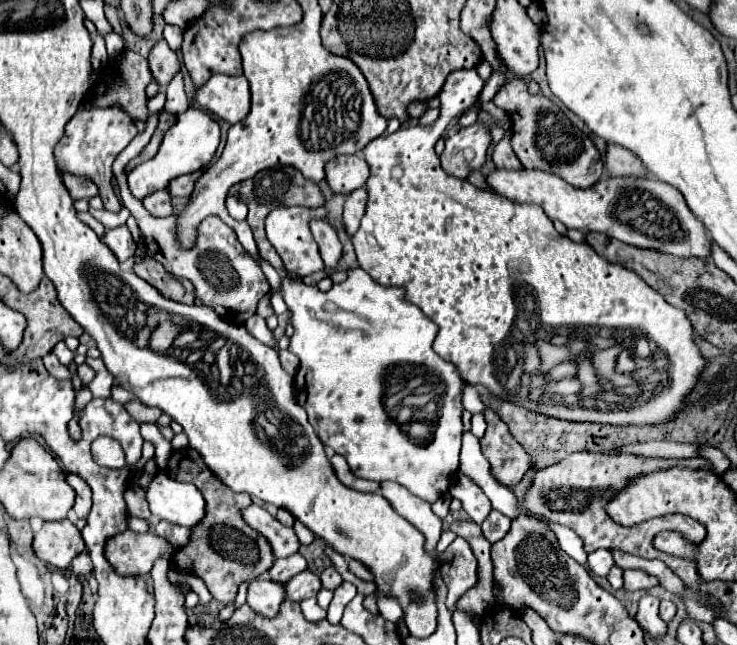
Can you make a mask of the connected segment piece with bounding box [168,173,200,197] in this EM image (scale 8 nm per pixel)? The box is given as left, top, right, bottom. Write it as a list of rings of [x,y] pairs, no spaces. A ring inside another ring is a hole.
[[[190,173],[186,179],[176,179],[176,183],[170,183],[170,195],[172,197],[190,197],[194,189],[194,181],[200,177],[200,173]]]

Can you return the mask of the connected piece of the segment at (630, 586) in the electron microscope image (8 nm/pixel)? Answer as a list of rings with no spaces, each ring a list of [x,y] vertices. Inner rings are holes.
[[[626,569],[624,571],[624,589],[628,589],[628,591],[650,589],[656,585],[658,585],[658,579],[648,575],[646,571],[638,571],[638,569]]]

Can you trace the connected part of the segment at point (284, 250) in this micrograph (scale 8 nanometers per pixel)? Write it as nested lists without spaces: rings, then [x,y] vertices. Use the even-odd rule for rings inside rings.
[[[280,207],[268,213],[266,217],[266,235],[268,241],[274,245],[278,255],[284,261],[284,267],[290,269],[290,273],[296,273],[300,277],[310,275],[314,271],[324,271],[322,257],[318,255],[318,245],[312,239],[308,219],[310,217],[326,217],[326,209],[306,209],[306,207]]]

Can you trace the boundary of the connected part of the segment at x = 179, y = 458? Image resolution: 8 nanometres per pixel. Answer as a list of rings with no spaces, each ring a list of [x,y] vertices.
[[[190,447],[172,451],[168,459],[168,475],[178,481],[194,483],[202,491],[202,497],[206,501],[206,515],[194,529],[190,529],[188,545],[176,549],[170,563],[176,571],[198,575],[216,601],[220,601],[222,605],[230,605],[244,581],[256,579],[274,563],[274,555],[266,537],[260,537],[260,533],[254,531],[242,517],[242,509],[246,509],[252,499],[246,493],[234,493],[226,489],[226,485],[222,485],[222,481],[218,481],[218,477],[210,473],[202,457],[198,457],[198,453],[194,453],[194,449]]]

